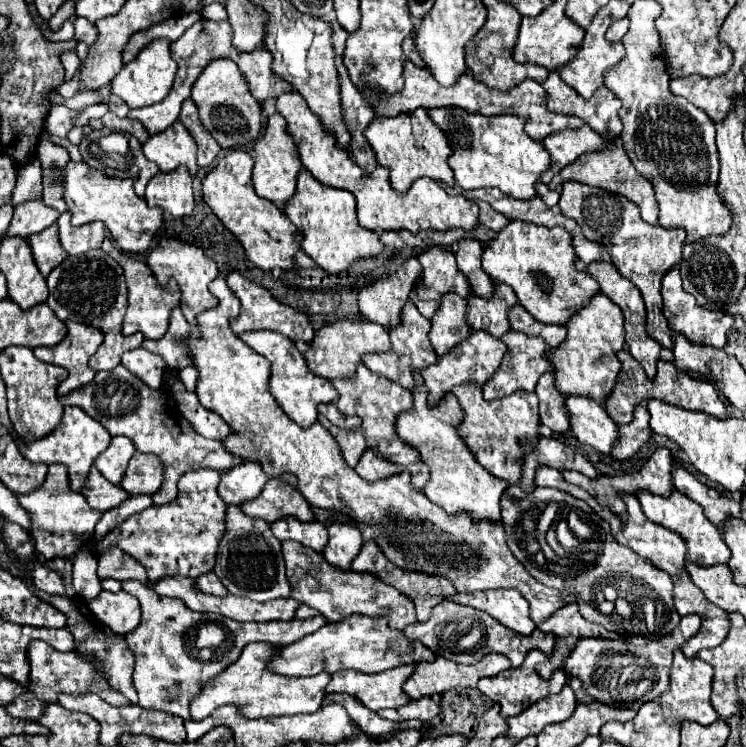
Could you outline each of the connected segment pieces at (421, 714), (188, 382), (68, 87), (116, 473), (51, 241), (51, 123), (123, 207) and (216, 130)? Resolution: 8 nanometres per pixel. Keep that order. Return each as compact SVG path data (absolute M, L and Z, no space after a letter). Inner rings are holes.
M424 696L422 700L412 700L402 708L386 708L382 712L378 712L382 718L394 720L394 722L402 722L402 720L410 720L410 718L418 718L418 720L432 720L434 716L440 714L440 706L430 698Z
M187 366L186 368L180 370L178 376L180 380L182 380L184 388L186 388L188 392L194 392L194 388L196 388L196 382L198 379L198 371L196 370L195 366Z
M80 68L75 72L74 77L69 82L65 82L62 86L58 86L58 92L63 98L71 98L79 91L78 80L80 75Z
M114 436L110 440L110 446L94 460L94 466L106 480L110 480L112 484L120 484L126 464L134 452L136 448L134 444L130 444L130 440L126 440L126 436Z
M52 224L50 228L46 228L34 236L28 236L28 240L30 240L32 252L34 252L34 260L38 264L38 270L44 278L58 264L62 264L62 260L68 256L58 240L58 224Z
M64 105L52 106L45 121L45 129L50 135L64 138L74 128L76 116L78 116L76 110Z
M68 162L60 170L64 200L72 214L72 224L82 226L94 220L100 220L110 230L114 242L124 252L146 252L152 244L152 234L162 228L162 210L146 206L144 198L138 198L134 192L134 180L118 180L106 176L102 170L88 168L84 162Z
M212 60L192 86L192 100L198 106L202 126L222 148L236 148L258 138L258 132L262 130L262 108L254 96L250 96L246 80L242 80L242 74L232 60Z

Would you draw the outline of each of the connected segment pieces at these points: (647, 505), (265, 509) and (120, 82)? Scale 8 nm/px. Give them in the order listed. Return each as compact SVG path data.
M648 490L638 492L636 496L638 496L638 500L642 504L642 510L648 516L648 520L652 520L652 522L656 522L656 524L660 524L660 526L664 526L668 530L674 530L674 532L678 532L682 536L682 540L688 546L686 560L702 564L702 566L726 564L726 560L730 560L730 550L726 548L726 544L722 540L722 532L704 516L700 504L690 502L688 496L684 496L678 490L672 490L670 496L658 496L658 494L652 494Z
M282 478L268 480L258 500L242 504L242 512L250 518L262 518L268 524L286 516L294 516L302 522L314 522L314 514L306 498L298 490L290 488Z
M156 40L154 44L150 44L150 48L144 48L136 56L136 60L128 62L122 68L122 72L114 78L112 92L120 96L128 104L128 108L150 106L150 104L160 102L170 92L174 76L176 76L176 64L170 56L170 40Z

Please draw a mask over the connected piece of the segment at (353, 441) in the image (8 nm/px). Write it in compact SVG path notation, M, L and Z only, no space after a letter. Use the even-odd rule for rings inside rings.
M322 414L318 416L318 422L320 422L322 426L326 426L328 432L336 438L344 462L350 464L350 468L354 468L354 466L358 464L360 456L362 456L364 450L366 450L366 440L362 440L362 430L360 430L360 428L356 428L354 432L346 432L346 430L342 430L342 428L338 430L338 428L334 428L334 426L330 424L330 420L326 420L326 416L322 416Z

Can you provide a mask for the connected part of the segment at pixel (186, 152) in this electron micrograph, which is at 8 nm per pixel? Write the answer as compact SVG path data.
M176 120L164 132L150 136L142 146L144 156L156 162L162 172L172 172L180 164L184 164L190 176L196 176L198 172L197 150L195 140L190 140L190 134L182 128L180 120Z

